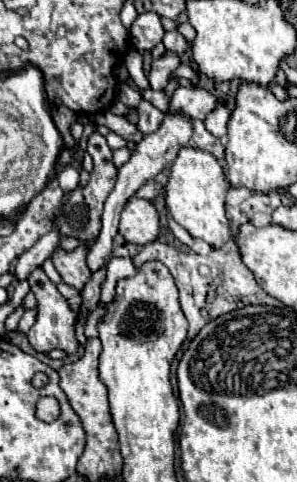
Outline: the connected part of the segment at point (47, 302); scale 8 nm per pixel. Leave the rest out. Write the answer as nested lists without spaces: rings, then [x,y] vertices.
[[[38,267],[36,271],[32,271],[32,275],[28,277],[30,283],[30,291],[36,295],[36,321],[32,325],[32,329],[28,331],[28,341],[30,345],[38,351],[38,353],[48,353],[52,349],[60,349],[64,351],[68,357],[74,355],[78,351],[78,341],[76,341],[76,311],[70,307],[68,299],[58,291],[58,287],[48,279],[48,275],[44,273],[42,267]]]

